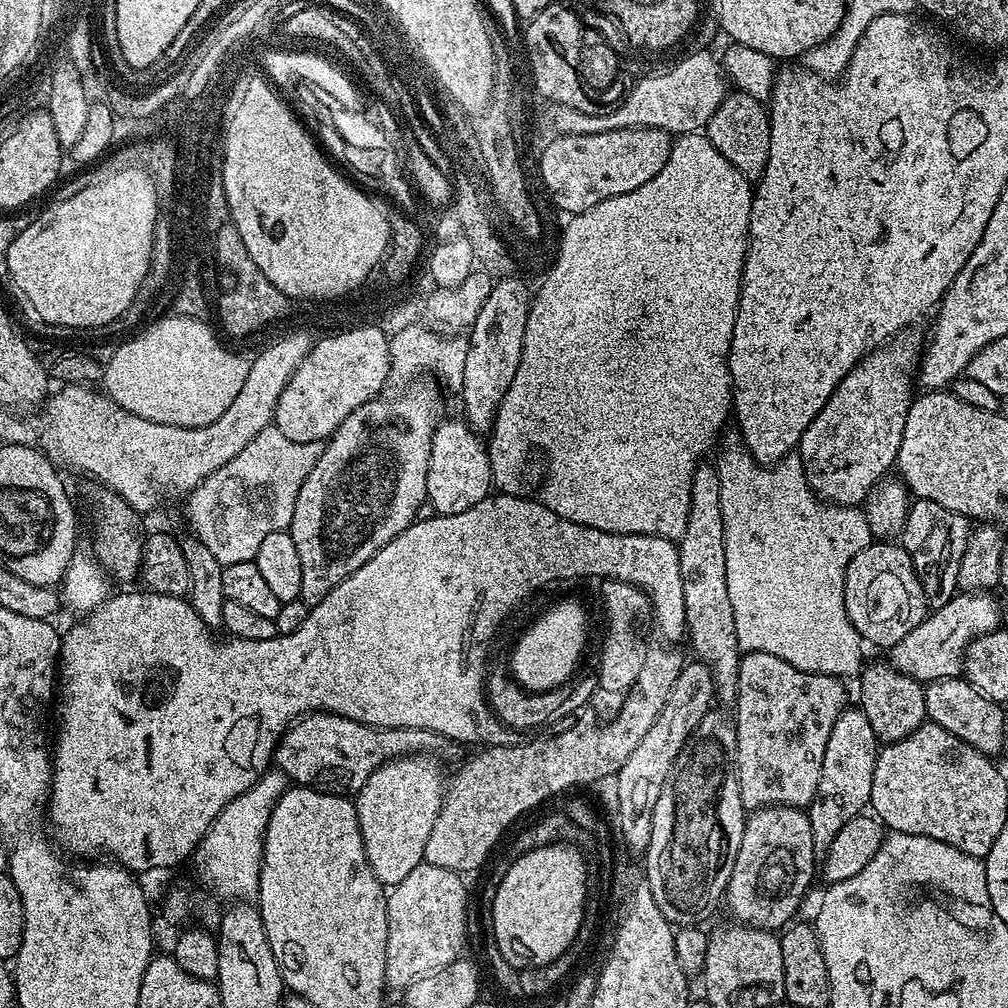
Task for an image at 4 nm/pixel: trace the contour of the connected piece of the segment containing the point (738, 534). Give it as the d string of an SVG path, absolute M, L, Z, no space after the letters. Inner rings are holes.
M743 446L724 448L714 467L722 490L726 590L730 593L730 606L734 606L734 630L738 630L741 653L774 654L774 658L782 658L782 662L814 674L859 677L865 663L866 644L846 614L844 583L850 558L874 543L867 511L821 500L806 482L804 467L796 454L769 466L758 463Z

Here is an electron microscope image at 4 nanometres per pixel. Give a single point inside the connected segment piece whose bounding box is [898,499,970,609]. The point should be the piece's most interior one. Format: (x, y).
(945, 533)

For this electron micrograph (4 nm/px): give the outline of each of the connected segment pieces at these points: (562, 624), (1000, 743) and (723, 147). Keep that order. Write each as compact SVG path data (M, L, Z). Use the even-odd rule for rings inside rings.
M574 600L555 601L541 617L524 629L515 642L510 660L508 659L511 677L524 690L543 693L567 682L577 671L576 666L588 642L588 616L583 606Z
M964 678L950 680L930 680L924 684L926 694L926 710L931 723L942 726L942 730L950 730L954 738L962 738L974 750L983 756L996 756L1004 746L1004 728L1006 720L1003 708L997 701L986 698L974 685Z
M739 90L729 91L718 110L714 110L706 129L706 135L714 150L718 150L718 154L722 154L722 158L726 158L730 166L734 166L752 182L760 179L770 158L769 109L760 104L763 104L761 97Z

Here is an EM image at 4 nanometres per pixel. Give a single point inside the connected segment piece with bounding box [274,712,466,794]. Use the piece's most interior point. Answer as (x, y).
(323, 750)

